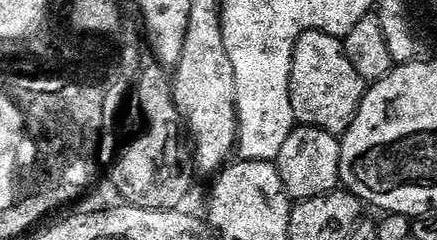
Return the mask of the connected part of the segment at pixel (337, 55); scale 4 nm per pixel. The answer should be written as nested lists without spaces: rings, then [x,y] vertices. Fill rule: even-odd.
[[[310,30],[295,42],[289,76],[289,100],[298,125],[342,136],[349,124],[353,124],[364,93],[363,78],[357,76],[353,64],[349,64],[349,56],[345,56],[340,39],[320,30]]]

